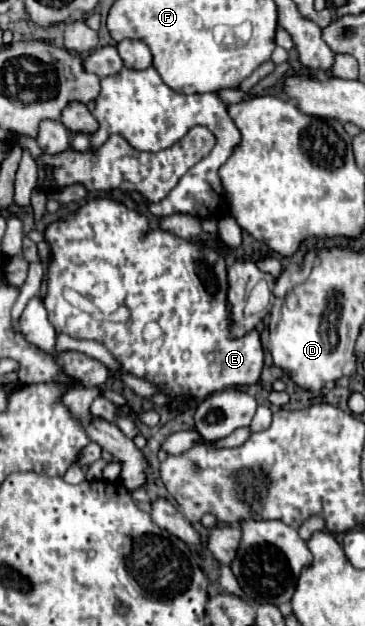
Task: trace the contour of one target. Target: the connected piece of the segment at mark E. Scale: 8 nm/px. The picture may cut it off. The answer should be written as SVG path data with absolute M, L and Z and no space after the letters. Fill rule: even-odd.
M93 197L89 199L85 205L81 205L73 215L67 215L59 221L53 221L47 225L45 229L45 241L51 245L51 263L49 263L49 291L47 291L47 297L45 297L45 307L49 311L49 319L55 327L57 333L67 333L75 339L93 339L93 341L99 341L103 343L109 353L119 361L121 365L121 371L127 371L139 379L145 379L145 381L151 381L153 385L161 387L161 391L169 397L173 397L171 401L171 411L177 411L183 407L185 401L177 401L177 397L185 397L185 399L193 399L193 401L199 401L215 391L223 391L227 387L241 387L241 385L255 385L261 377L261 371L263 371L263 347L261 347L261 341L259 341L259 333L253 329L249 331L247 335L243 337L231 337L231 329L229 329L229 309L227 309L227 267L225 267L225 259L223 259L223 253L217 251L215 245L211 243L199 243L199 241L187 241L187 239L181 239L169 231L163 231L163 229L151 229L149 227L149 219L147 215L135 211L135 209L129 209L127 205L123 205L121 201L117 199L109 199L109 197ZM63 287L69 287L73 291L77 291L87 303L89 307L77 307L69 301L65 301L63 297ZM119 307L127 307L131 311L131 317L129 321L111 321L107 319L107 315L113 315ZM155 321L159 327L161 327L161 335L153 341L147 341L145 339L145 327ZM183 351L189 351L189 359L185 361L183 359Z

